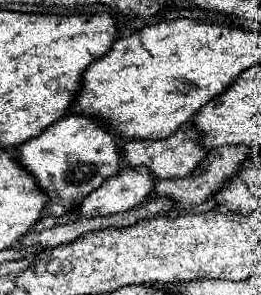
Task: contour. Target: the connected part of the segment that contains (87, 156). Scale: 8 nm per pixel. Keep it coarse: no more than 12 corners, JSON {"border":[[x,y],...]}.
{"border":[[68,113],[16,151],[66,215],[120,171],[120,139]]}

